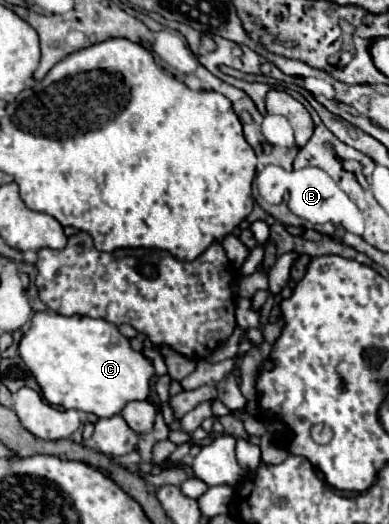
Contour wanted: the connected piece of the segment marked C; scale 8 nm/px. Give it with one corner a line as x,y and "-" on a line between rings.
52,310
36,312
30,320
30,328
24,332
18,342
18,356
24,360
26,368
36,378
42,388
42,396
48,404
74,408
82,412
92,412
98,418
110,418
132,400
146,400
150,394
150,378
154,376
154,368
144,354
134,352
126,336
118,332
114,324
106,320
96,320
90,316
60,316

